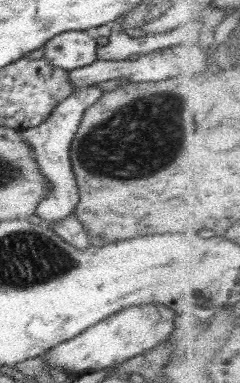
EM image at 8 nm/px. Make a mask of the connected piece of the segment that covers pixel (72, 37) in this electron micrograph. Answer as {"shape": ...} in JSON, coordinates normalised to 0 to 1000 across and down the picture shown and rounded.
{"shape":[[[283,81],[238,89],[183,117],[183,146],[213,172],[292,185],[396,159],[396,107],[354,84]]]}

